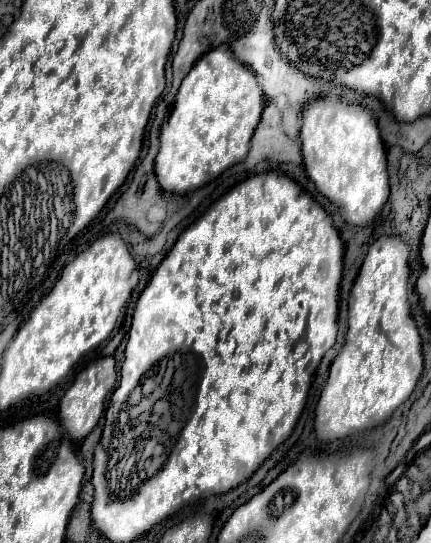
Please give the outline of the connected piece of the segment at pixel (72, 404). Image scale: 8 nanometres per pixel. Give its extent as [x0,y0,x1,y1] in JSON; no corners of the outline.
[59,357,117,441]

